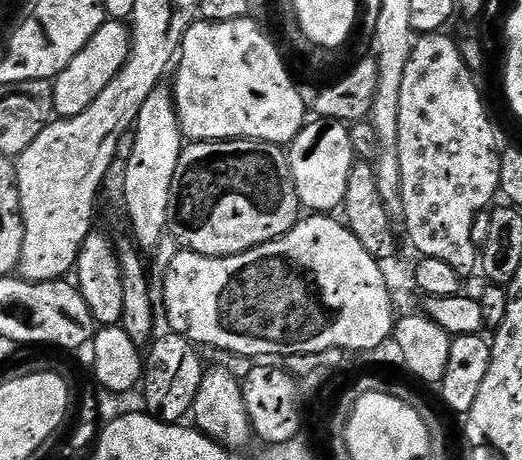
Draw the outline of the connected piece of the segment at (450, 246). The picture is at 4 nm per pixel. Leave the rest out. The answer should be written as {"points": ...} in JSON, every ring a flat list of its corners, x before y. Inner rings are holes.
{"points":[[436,32,433,34,425,34,422,35,415,43,415,51,413,52,413,56,409,60,409,64,405,68,405,80,401,80,401,128,399,129,399,155,401,156,401,180,403,181,403,217,402,221,404,223,407,222,407,234,405,230,405,238,412,242,413,245,416,246,420,251,418,252,424,258,432,258,433,260,445,260,445,264,449,264,449,268,453,268,458,272,460,276,468,276,467,274,476,273,477,267,481,262,481,250,480,247,477,247,473,244,473,224,477,220,477,216,481,213,484,213,496,201,497,195,500,193,499,188,499,173,501,172,501,145,499,146,499,138,495,135,495,126,491,123,491,118,487,115,487,106,483,103,483,94,479,91,479,86,475,83,476,75,473,71,468,68,465,64,465,60,461,56,461,52,459,51,459,42,456,39,446,38,446,33]]}

